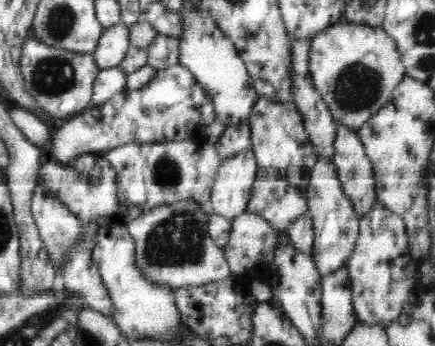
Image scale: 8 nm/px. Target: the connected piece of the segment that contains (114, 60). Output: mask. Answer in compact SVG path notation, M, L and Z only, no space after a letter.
M119 23L112 28L104 28L98 47L93 52L98 70L120 66L130 47L129 28Z

